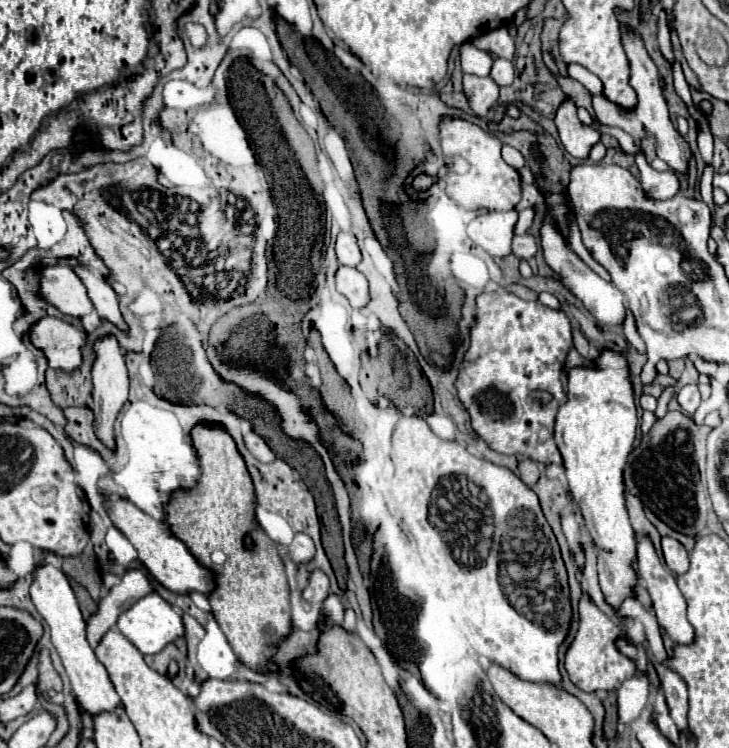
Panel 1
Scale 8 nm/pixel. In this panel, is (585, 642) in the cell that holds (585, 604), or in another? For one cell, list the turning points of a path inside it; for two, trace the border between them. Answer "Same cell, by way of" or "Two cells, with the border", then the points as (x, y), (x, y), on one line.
Same cell, by way of (588, 623)

